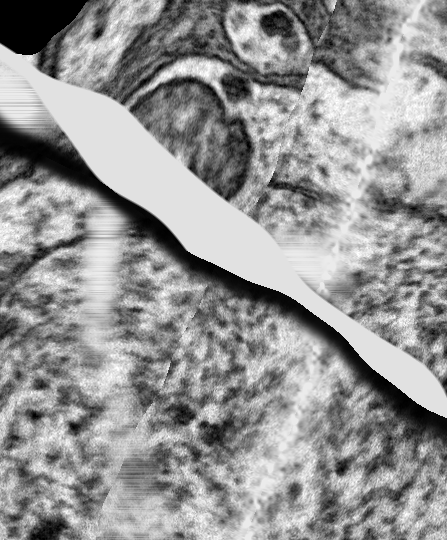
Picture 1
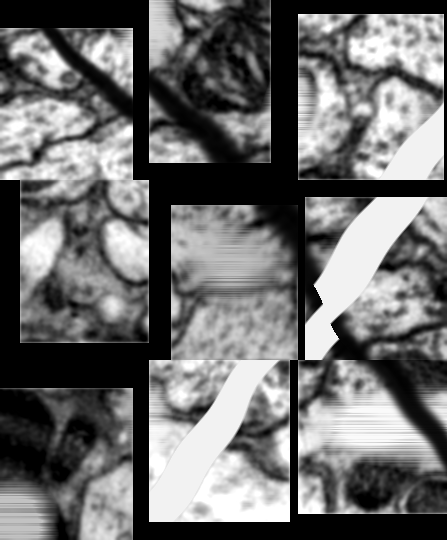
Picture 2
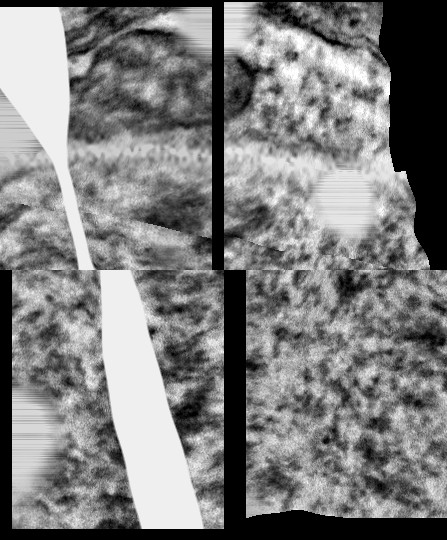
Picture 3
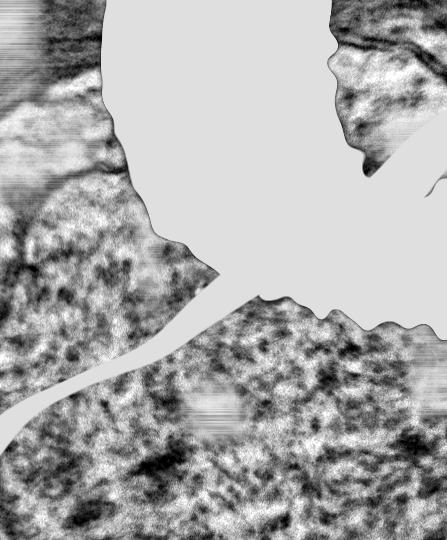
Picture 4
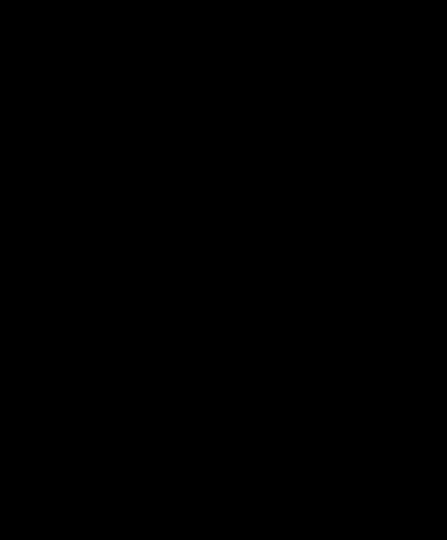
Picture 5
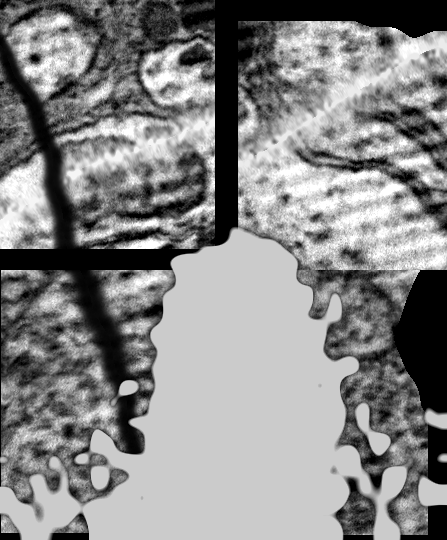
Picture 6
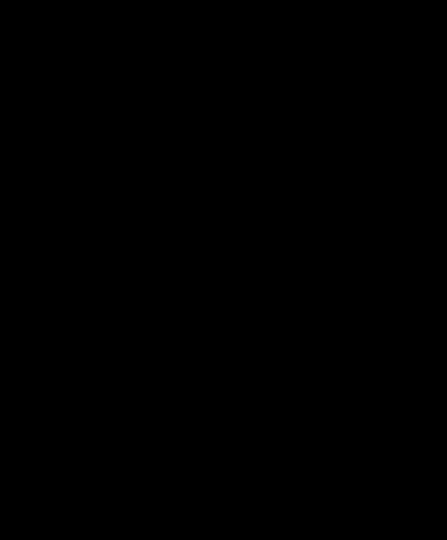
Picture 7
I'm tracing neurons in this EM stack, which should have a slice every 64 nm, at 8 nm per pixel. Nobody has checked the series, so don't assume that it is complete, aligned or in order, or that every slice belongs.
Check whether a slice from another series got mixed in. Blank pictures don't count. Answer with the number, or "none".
2

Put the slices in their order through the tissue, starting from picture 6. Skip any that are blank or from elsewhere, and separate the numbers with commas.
6, 1, 4, 3

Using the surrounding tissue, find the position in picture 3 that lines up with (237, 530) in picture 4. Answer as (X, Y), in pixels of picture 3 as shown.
(288, 451)

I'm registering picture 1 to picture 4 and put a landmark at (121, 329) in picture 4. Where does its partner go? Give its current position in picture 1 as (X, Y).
(122, 365)

